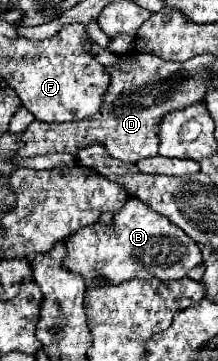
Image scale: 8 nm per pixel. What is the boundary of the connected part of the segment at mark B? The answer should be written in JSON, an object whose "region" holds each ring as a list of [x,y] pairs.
{"region":[[[130,197],[114,215],[112,227],[102,227],[96,223],[82,227],[78,233],[68,237],[66,247],[66,269],[80,273],[86,279],[86,285],[90,285],[96,277],[110,283],[122,283],[136,277],[158,277],[162,281],[182,279],[192,267],[202,263],[200,247],[178,225],[172,225],[172,221],[164,215],[152,213],[152,209],[136,197]]]}

